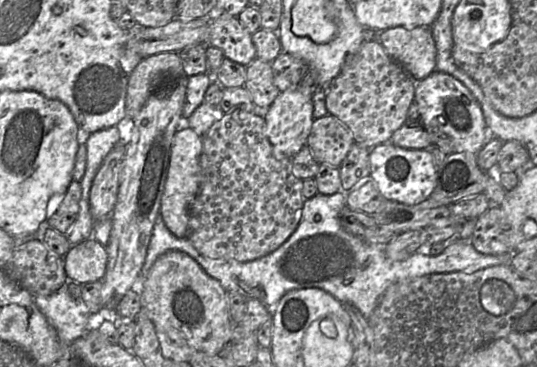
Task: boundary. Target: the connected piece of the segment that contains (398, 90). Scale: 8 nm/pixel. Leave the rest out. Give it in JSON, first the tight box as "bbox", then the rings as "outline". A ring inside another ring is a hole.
{"bbox":[326,40,416,149],"outline":[[[365,40],[360,48],[350,54],[326,91],[328,114],[337,117],[351,131],[354,143],[371,149],[389,142],[392,134],[407,118],[414,101],[416,80],[385,51],[376,40]]]}

